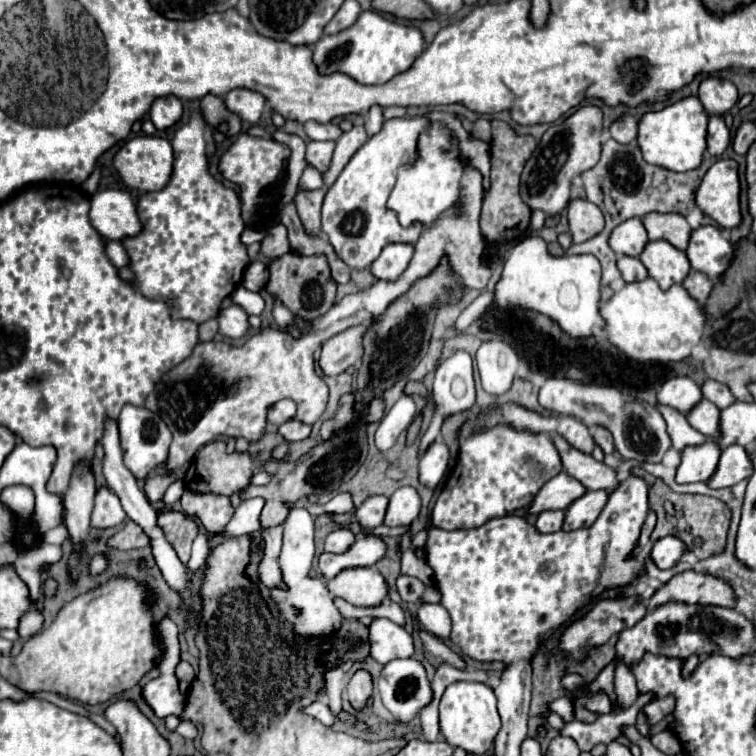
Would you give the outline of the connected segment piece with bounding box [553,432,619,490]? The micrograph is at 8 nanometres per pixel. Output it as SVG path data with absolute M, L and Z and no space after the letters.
M557 432L553 434L553 444L561 456L563 470L575 480L579 480L587 490L613 490L619 484L613 476L613 468L605 466L603 462L597 462L589 454L571 448L571 444L567 444L567 440L563 440L563 436L559 436Z

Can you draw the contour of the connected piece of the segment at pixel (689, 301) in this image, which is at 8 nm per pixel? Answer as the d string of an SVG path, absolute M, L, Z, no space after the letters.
M653 278L625 284L599 312L607 322L605 330L609 332L609 340L629 358L639 362L685 360L693 346L699 344L707 324L703 304L699 304L683 284L673 284L663 292Z

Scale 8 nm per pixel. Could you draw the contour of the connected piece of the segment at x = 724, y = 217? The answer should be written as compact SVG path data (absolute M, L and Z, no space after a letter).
M719 158L695 190L695 204L723 228L739 226L739 166L731 158Z

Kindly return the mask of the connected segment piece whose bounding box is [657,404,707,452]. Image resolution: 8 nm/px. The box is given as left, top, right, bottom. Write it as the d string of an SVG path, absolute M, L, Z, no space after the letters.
M657 404L657 408L659 408L659 412L663 412L663 418L667 422L667 434L671 436L671 442L677 452L681 452L685 446L697 446L697 444L707 442L707 436L703 436L701 432L691 428L685 414L675 412L675 408L663 406L663 404Z

